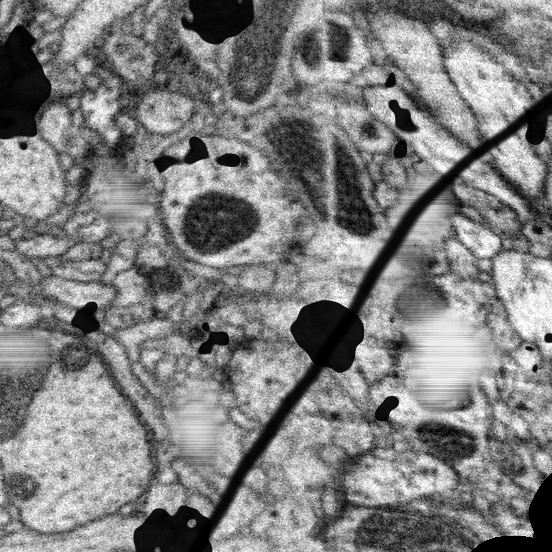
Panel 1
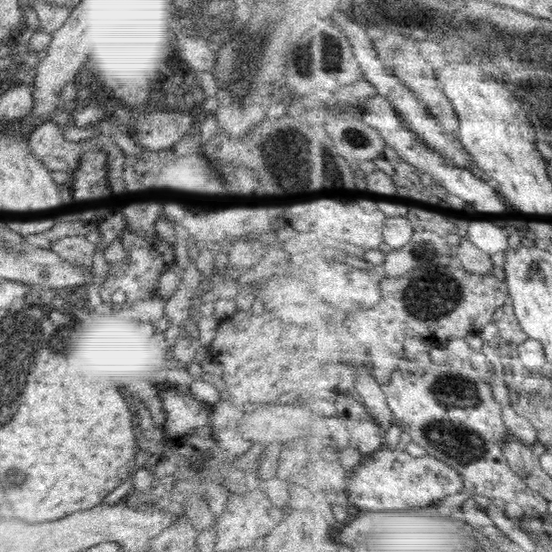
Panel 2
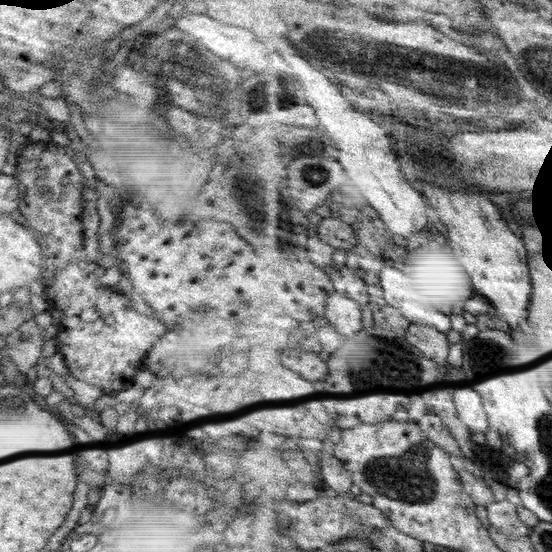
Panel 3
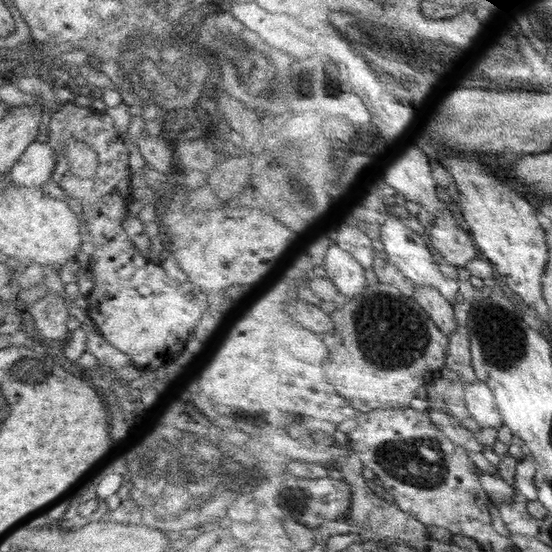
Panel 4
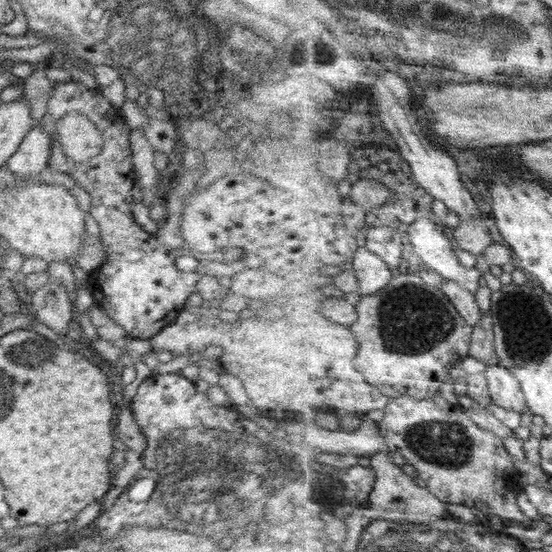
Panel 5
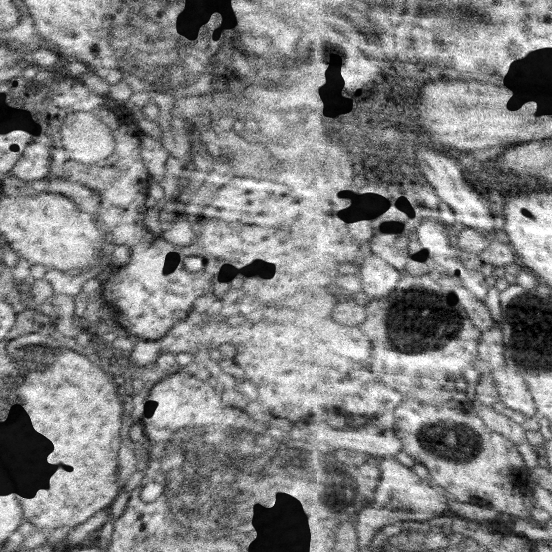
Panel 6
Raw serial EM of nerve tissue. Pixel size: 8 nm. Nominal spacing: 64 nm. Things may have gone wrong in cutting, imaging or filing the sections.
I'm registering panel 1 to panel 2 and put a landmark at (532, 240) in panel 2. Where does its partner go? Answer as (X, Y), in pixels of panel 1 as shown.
(523, 249)

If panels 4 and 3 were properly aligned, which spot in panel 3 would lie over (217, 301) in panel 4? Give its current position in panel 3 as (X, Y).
(176, 321)

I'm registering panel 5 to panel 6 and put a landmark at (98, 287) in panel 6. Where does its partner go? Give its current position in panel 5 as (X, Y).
(89, 286)

